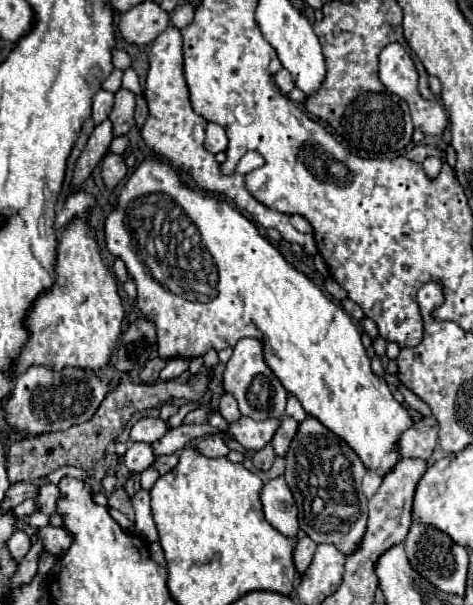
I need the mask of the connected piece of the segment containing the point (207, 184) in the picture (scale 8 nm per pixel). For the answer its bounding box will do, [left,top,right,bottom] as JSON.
[141,26,317,256]

